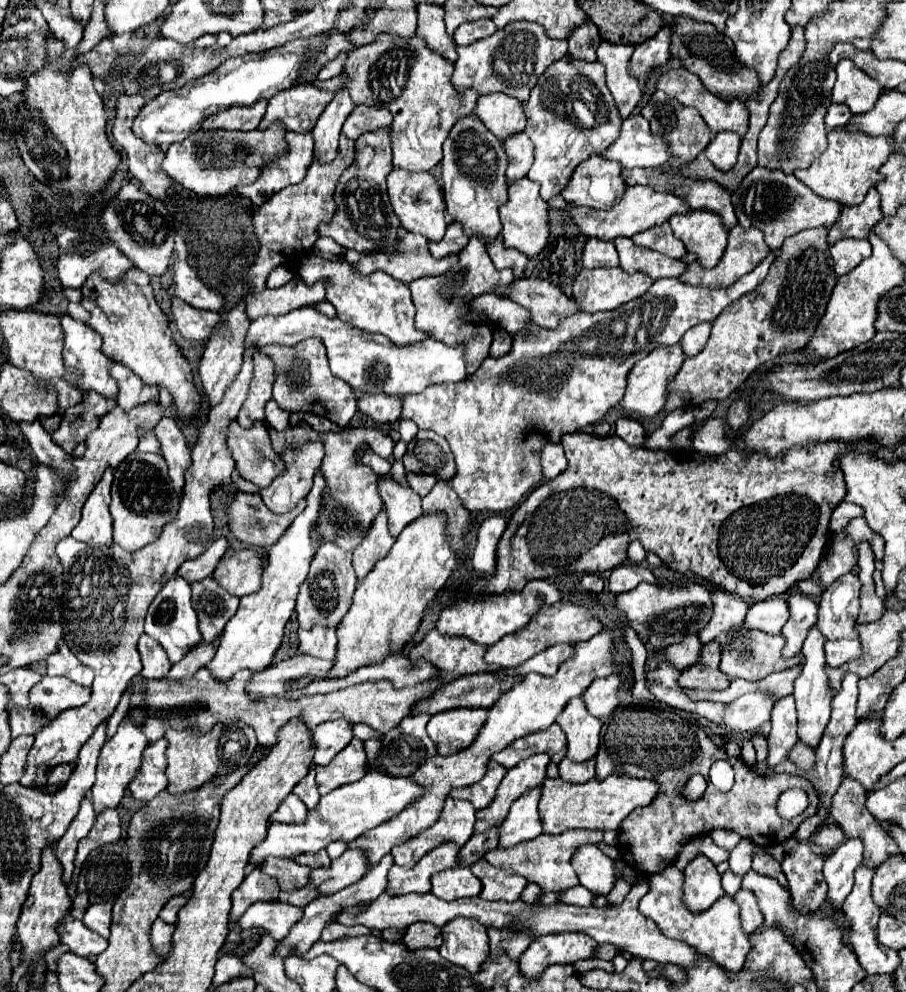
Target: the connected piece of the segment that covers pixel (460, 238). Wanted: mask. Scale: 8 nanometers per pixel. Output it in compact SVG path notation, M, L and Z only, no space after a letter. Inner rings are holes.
M452 221L446 229L446 235L438 243L428 243L428 249L434 257L444 257L450 253L460 253L462 247L468 243L468 235L464 233L464 227L458 221Z

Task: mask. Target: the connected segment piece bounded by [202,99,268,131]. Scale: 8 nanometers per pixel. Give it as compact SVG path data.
M260 99L260 103L254 103L252 107L230 107L228 111L220 111L216 115L210 115L202 129L226 129L226 131L252 131L258 127L268 101Z

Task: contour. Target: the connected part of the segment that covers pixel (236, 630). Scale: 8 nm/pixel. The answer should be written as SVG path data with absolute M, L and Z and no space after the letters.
M318 469L314 475L314 485L310 493L306 495L306 507L304 511L292 521L292 525L284 531L284 535L270 547L268 551L268 567L264 569L264 587L252 595L246 595L240 599L236 615L228 621L220 645L216 649L214 659L208 663L208 669L212 675L220 681L228 681L232 673L240 669L252 669L252 671L264 671L278 651L284 627L294 611L296 595L300 583L308 575L308 565L320 547L320 539L314 539L316 535L316 519L322 509L322 497L326 491L326 481L322 471Z

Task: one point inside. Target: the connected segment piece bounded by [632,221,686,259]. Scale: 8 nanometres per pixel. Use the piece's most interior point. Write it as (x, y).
(661, 238)

